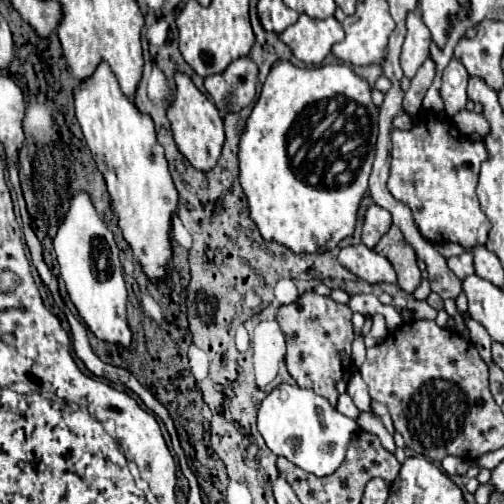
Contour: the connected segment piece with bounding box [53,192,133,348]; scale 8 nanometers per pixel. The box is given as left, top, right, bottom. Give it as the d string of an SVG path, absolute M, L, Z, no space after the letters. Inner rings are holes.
M85 192L77 194L71 200L69 212L57 230L53 246L55 246L55 254L61 268L61 278L65 280L69 298L75 304L87 328L103 342L129 348L133 342L133 332L125 316L127 286L123 280L119 250L115 246L111 230L99 218L99 214L95 212Z

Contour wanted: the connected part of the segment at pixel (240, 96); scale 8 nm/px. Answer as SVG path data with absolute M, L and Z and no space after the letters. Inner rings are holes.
M245 56L235 60L223 74L213 74L205 78L205 88L211 102L223 112L241 112L255 98L257 66Z

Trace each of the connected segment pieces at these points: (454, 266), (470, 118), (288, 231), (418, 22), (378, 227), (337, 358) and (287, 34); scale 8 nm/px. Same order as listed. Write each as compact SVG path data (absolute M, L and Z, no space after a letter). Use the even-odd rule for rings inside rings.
M463 252L461 256L451 256L451 258L447 260L447 264L449 264L449 268L451 268L461 280L467 278L467 276L471 276L471 274L475 274L471 252Z
M461 110L453 116L453 122L457 124L457 128L471 136L471 134L479 134L481 138L485 138L485 134L489 134L489 122L485 122L485 116L479 112L471 112L471 110Z
M277 62L265 84L261 90L261 96L251 112L251 116L247 118L247 126L245 132L241 134L241 142L239 142L239 180L243 186L243 192L247 196L247 204L249 204L249 212L251 212L251 220L257 224L263 240L267 242L279 242L285 248L289 248L295 254L313 254L317 250L325 250L327 242L331 238L335 240L343 240L345 236L351 236L355 230L355 222L357 222L357 212L359 212L359 204L367 192L367 180L371 174L371 164L373 164L373 154L375 154L375 140L377 140L377 116L379 110L377 106L371 102L371 88L369 84L359 78L349 66L345 64L335 64L335 66L321 66L321 68L297 68L291 62ZM311 176L319 176L321 180L317 184L311 184L309 178Z
M409 12L407 36L401 50L401 68L407 78L413 78L417 68L425 62L425 58L429 56L429 46L431 46L429 28L415 12Z
M377 204L367 206L363 232L361 232L361 242L367 248L373 248L379 242L379 238L389 230L389 226L391 226L391 214L385 208L381 208Z
M305 292L297 302L281 306L277 312L277 322L287 338L287 370L297 382L299 388L313 390L315 394L323 396L333 408L337 406L337 398L347 390L347 382L353 374L353 360L351 360L351 342L353 342L353 312L347 304L339 304L329 296L319 296L317 292Z
M301 14L293 26L281 32L281 40L291 48L295 58L305 64L321 64L331 46L343 38L343 26L335 18L315 20L307 14Z

